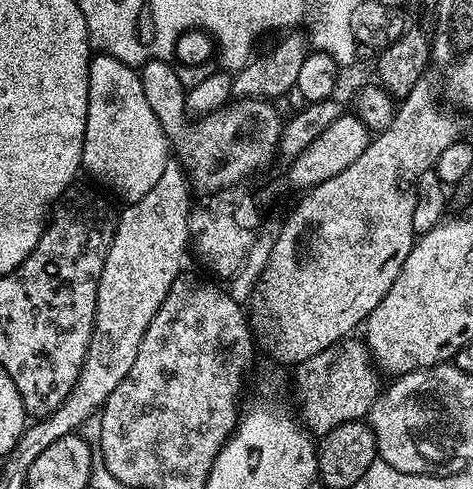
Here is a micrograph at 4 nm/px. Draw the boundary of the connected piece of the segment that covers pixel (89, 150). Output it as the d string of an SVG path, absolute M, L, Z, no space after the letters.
M94 53L89 59L89 103L82 167L111 189L118 190L126 203L132 203L159 183L159 176L170 159L171 139L159 124L159 116L155 116L151 104L147 104L147 96L143 96L140 73L115 56Z

